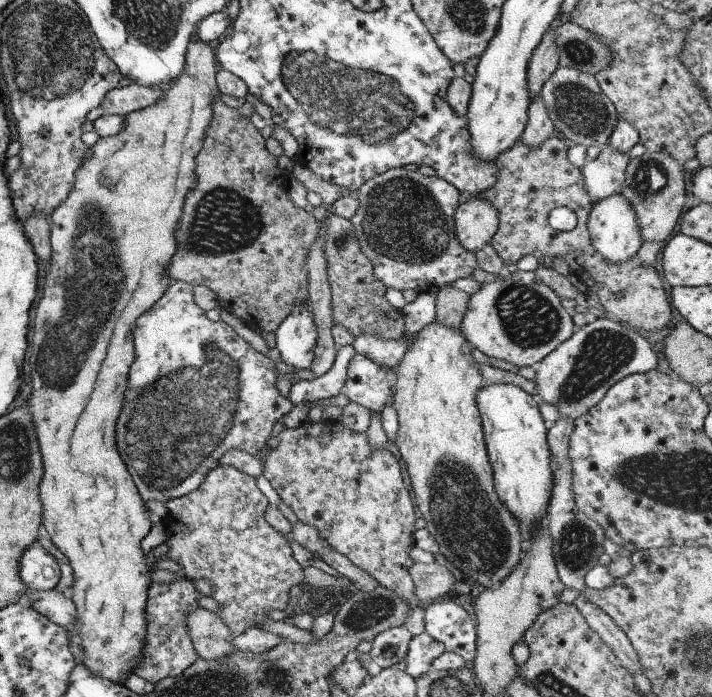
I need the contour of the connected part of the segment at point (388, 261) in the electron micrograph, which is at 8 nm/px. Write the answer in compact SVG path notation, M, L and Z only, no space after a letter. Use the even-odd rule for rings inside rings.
M393 168L369 178L355 192L360 206L354 218L351 218L354 226L354 234L360 242L362 252L369 258L374 266L374 275L382 281L387 288L396 290L410 290L434 292L444 286L449 286L458 279L471 278L474 270L480 268L476 262L474 252L466 251L458 242L455 232L454 214L460 202L459 190L436 175L424 176L417 170L408 168Z

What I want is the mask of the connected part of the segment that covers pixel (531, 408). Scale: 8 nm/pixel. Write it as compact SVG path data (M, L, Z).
M487 384L478 390L476 404L494 473L494 490L501 504L518 520L518 526L524 531L525 546L527 537L532 536L538 526L546 525L545 516L554 488L552 454L547 442L548 431L540 415L540 403L520 386Z

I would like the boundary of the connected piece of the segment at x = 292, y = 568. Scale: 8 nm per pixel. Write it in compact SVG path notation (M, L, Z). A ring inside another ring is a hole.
M219 464L203 478L198 490L166 502L170 511L166 520L176 520L184 526L167 526L168 552L164 556L176 562L180 574L188 579L204 578L214 586L212 598L220 604L217 615L232 630L234 635L246 632L248 628L260 626L270 610L286 610L290 602L290 590L304 580L304 568L292 557L288 537L276 531L266 521L265 512L271 505L256 485L255 478L236 470L233 466Z

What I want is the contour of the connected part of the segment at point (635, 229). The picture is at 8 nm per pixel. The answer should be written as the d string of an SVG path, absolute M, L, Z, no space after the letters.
M620 192L610 194L608 198L593 203L586 225L590 232L592 246L606 262L624 264L626 260L636 255L643 243L637 220L633 206Z

